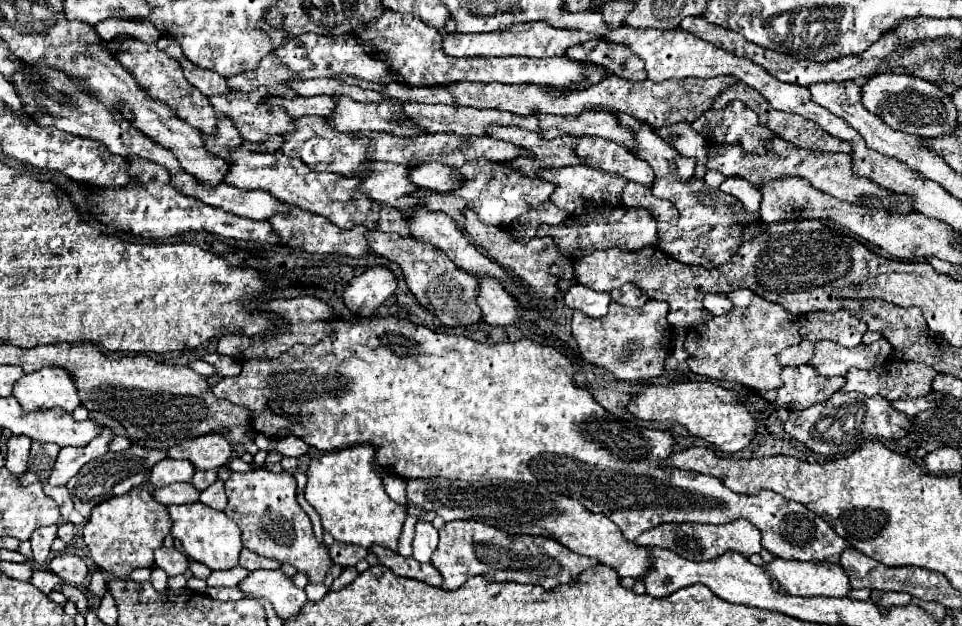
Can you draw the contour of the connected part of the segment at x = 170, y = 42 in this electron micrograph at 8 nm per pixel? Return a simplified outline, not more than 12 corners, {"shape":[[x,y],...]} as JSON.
{"shape":[[162,37],[158,49],[178,60],[184,55],[172,37]]}

